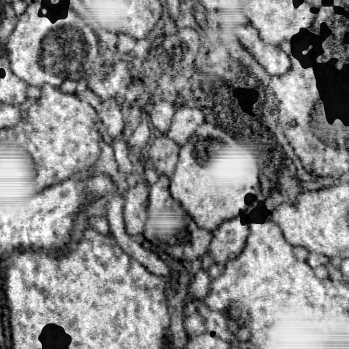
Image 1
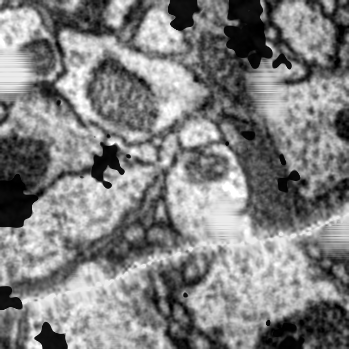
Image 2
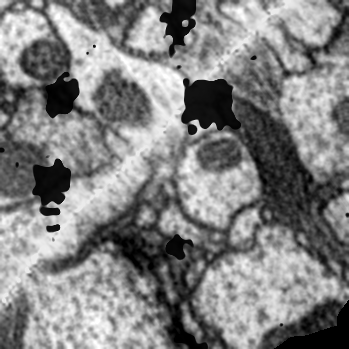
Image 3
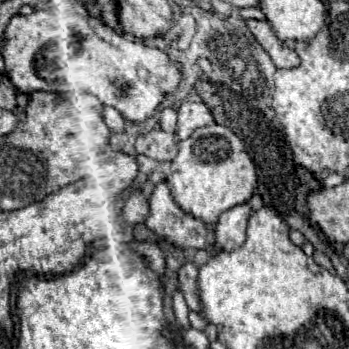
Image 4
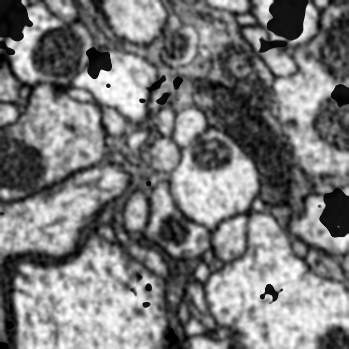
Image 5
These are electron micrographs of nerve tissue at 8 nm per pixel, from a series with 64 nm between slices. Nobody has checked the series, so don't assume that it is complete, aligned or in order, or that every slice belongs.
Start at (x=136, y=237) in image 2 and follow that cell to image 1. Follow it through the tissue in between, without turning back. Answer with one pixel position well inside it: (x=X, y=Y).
(x=136, y=201)

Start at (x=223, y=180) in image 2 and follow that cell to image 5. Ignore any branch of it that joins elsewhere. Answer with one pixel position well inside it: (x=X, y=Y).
(x=217, y=180)

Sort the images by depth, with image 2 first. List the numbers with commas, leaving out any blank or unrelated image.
2, 3, 4, 5, 1

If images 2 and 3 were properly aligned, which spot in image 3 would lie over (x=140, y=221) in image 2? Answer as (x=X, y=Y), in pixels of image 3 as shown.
(x=152, y=213)

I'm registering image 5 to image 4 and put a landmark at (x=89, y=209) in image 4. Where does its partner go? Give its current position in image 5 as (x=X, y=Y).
(x=85, y=201)

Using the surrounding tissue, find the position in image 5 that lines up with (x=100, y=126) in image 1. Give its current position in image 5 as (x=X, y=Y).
(x=100, y=126)

